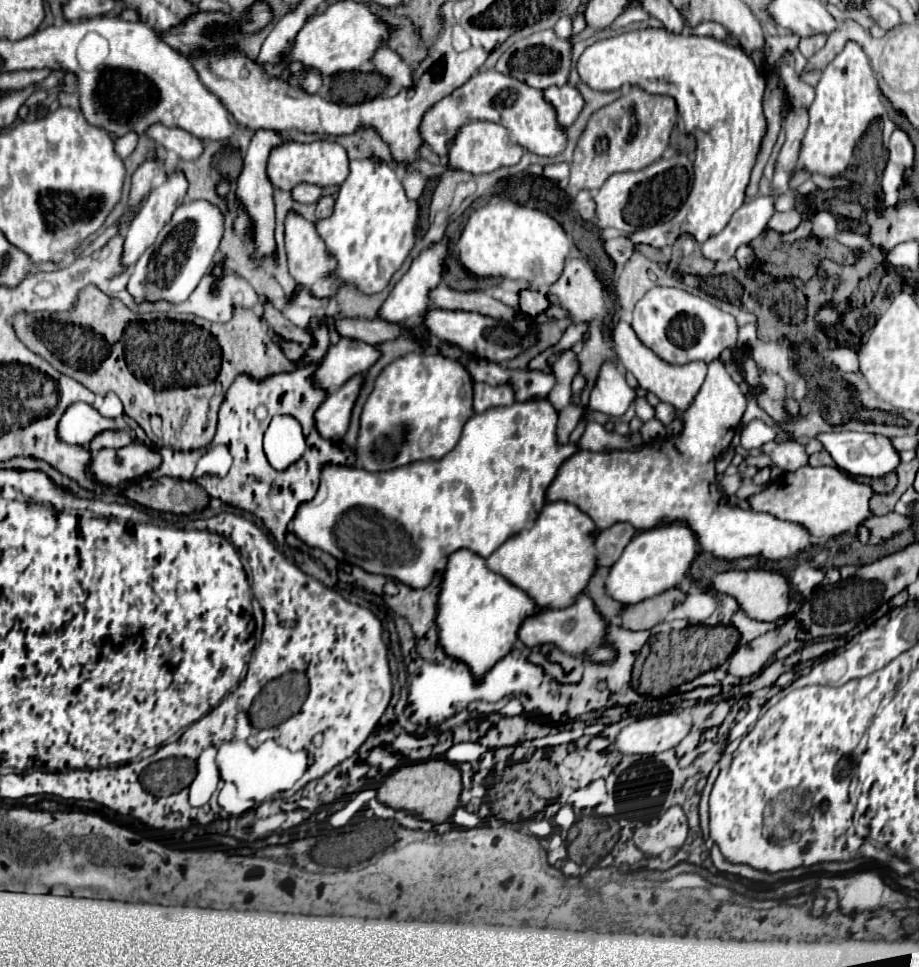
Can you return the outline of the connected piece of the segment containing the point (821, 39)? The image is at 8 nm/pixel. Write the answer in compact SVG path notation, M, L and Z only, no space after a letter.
M815 34L815 36L807 36L807 38L801 38L799 42L799 50L803 56L811 58L817 50L821 50L827 42L827 34Z

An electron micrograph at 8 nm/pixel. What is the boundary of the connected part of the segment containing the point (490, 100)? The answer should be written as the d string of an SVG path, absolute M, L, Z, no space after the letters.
M497 70L475 72L453 94L439 100L423 118L421 136L433 152L443 156L447 154L447 142L455 136L455 130L471 120L489 120L505 126L515 144L537 156L555 158L567 146L567 130L559 126L555 106L543 96L543 92Z

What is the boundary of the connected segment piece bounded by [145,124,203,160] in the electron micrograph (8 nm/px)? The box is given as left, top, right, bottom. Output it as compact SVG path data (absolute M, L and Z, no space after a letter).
M153 124L151 128L147 128L145 134L153 138L157 144L161 144L165 150L175 152L181 160L193 160L203 152L201 140L181 128L167 128L163 124Z

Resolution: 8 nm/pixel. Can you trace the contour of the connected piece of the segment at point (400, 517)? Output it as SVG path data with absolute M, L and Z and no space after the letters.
M527 400L527 402L513 402L511 406L489 408L489 410L481 412L481 414L471 416L465 422L463 434L461 434L461 440L457 442L457 446L447 456L443 456L439 460L419 460L419 462L411 462L407 466L399 466L399 468L393 468L393 470L387 470L387 472L363 472L363 468L357 468L357 466L325 464L321 468L321 498L317 498L317 500L313 498L313 500L303 502L299 506L299 510L297 510L297 514L295 514L293 522L291 522L291 530L307 546L321 548L323 552L331 554L339 562L359 566L359 568L363 568L363 570L367 570L371 574L381 574L381 576L401 580L403 584L407 584L411 588L427 588L427 584L431 584L435 574L443 572L443 568L447 566L447 556L451 552L467 548L467 550L487 558L487 556L491 556L491 552L495 552L495 548L499 548L499 544L507 542L511 536L519 534L523 528L531 528L531 524L535 524L541 508L545 506L547 488L555 480L557 470L577 450L579 448L575 444L561 444L557 440L557 410L551 406L549 400Z

